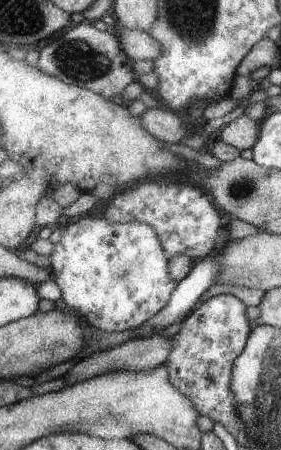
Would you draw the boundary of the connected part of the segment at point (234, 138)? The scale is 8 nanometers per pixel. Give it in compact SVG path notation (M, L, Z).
M245 113L221 127L215 137L225 144L234 146L240 151L255 148L259 141L260 123L248 117Z

